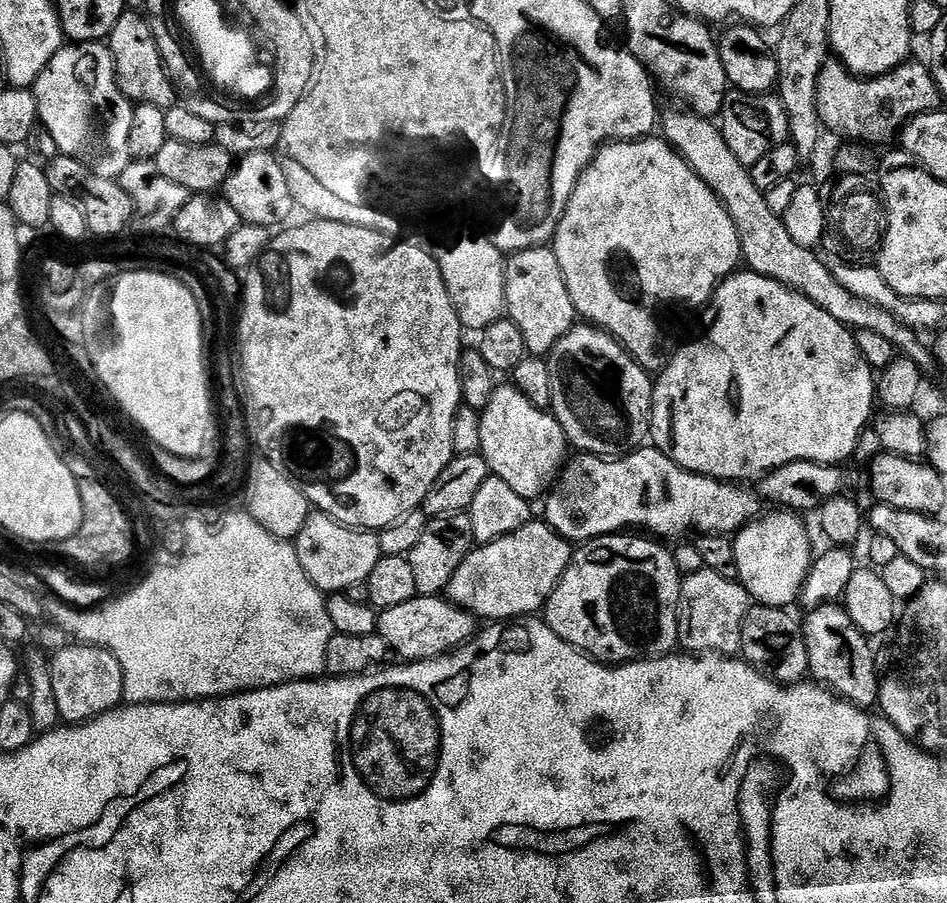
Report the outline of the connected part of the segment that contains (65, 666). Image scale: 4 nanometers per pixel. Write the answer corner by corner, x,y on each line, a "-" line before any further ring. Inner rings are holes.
72,642
67,648
59,649
53,656
56,657
50,660
50,667
54,682
54,699
58,702
58,714
65,725
87,724
97,716
121,707
124,698
124,679
122,666
118,666
118,658
114,658
114,654
110,654
105,648
95,648
92,644

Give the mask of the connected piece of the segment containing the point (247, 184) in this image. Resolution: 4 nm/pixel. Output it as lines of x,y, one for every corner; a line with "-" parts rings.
272,152
239,157
223,186
222,195
230,202
230,206
234,206
234,210
238,210
243,223
257,224
270,229
287,225
291,221
288,219
291,218
292,211
297,211
298,208
290,194
290,185
286,182
286,170
281,157
276,157

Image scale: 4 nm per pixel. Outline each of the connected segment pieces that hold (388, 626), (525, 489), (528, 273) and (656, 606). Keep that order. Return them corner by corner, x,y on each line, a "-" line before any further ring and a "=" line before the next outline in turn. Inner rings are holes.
443,595
418,596
402,606
390,606
379,613
378,635
388,643
393,653
400,655
404,662
417,660
437,660
467,645
477,635
477,617
459,604
452,603
=
500,386
480,412
480,425
482,442
479,455
488,464
489,473
502,478
502,482
506,482
514,494
522,494
524,500
539,501
556,483
570,456
568,439
556,417
551,411
532,405
530,398
515,386
=
545,246
511,253
506,267
507,319
522,330
522,338
526,338
526,346
533,357
547,357
558,341
578,324
576,307
570,298
570,290
566,290
562,266
558,266
555,251
=
613,534
583,541
573,551
568,568
542,609
543,619
550,630
593,660
609,666
673,655
680,643
678,610
682,573
674,562
672,552
660,544
663,543
644,534

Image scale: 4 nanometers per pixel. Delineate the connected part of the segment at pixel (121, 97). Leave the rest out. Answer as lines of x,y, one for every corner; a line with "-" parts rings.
65,43
37,78
34,95
39,123
58,142
63,155
73,156
111,180
132,164
130,132
136,110
116,79
116,63
107,43

